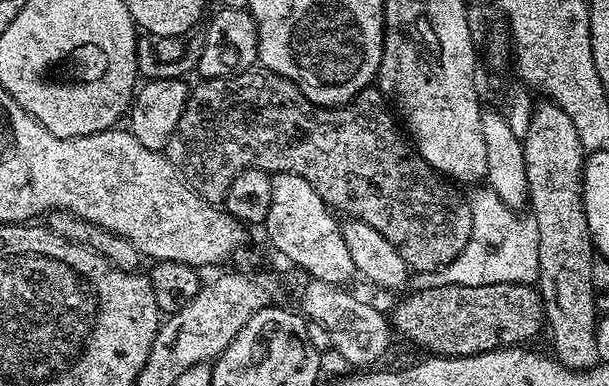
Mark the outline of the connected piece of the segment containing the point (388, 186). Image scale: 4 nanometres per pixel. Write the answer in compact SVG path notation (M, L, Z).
M256 66L248 71L239 72L226 80L203 80L199 82L196 88L194 85L190 89L187 105L181 114L181 122L177 122L177 130L169 138L165 155L170 160L171 165L174 166L175 171L190 183L191 189L204 202L216 206L222 205L226 201L227 191L235 176L247 168L259 168L270 174L276 172L292 172L293 174L297 174L301 178L305 178L305 182L309 182L309 186L313 186L313 190L317 190L317 194L321 194L321 198L327 203L328 208L339 214L344 212L342 214L344 217L365 222L373 230L377 230L377 234L384 236L395 247L397 254L401 254L401 258L407 263L407 267L412 273L437 272L440 268L446 268L449 262L453 262L453 258L457 258L457 254L461 254L461 250L465 250L465 246L469 242L469 234L473 230L471 206L468 197L466 195L463 197L458 192L460 189L452 181L444 178L424 162L423 157L412 147L408 137L401 131L393 112L393 117L391 117L390 111L392 112L392 109L378 87L372 86L361 90L348 104L340 104L334 108L325 108L322 104L314 104L309 98L305 98L305 94L292 80L286 80L284 76L276 72L270 72L268 68Z

